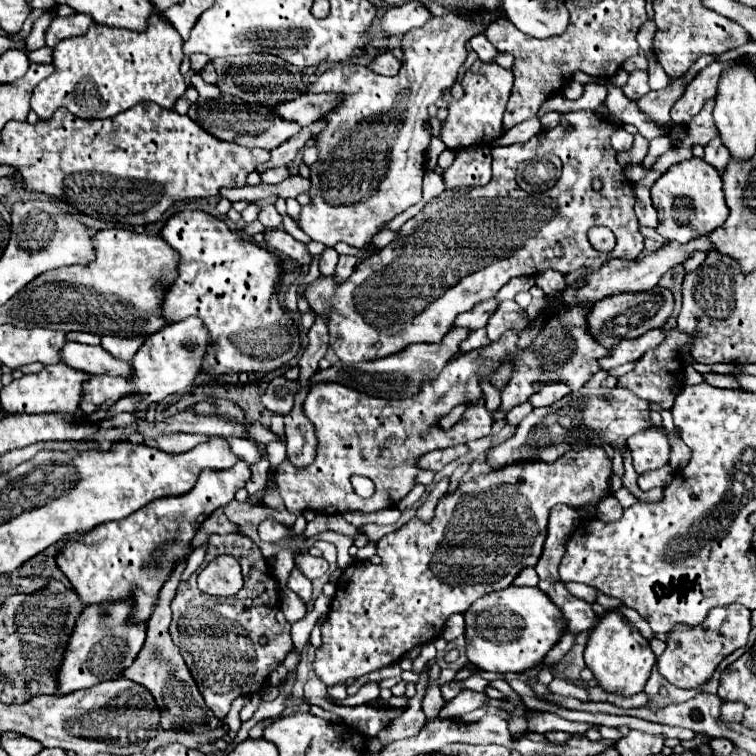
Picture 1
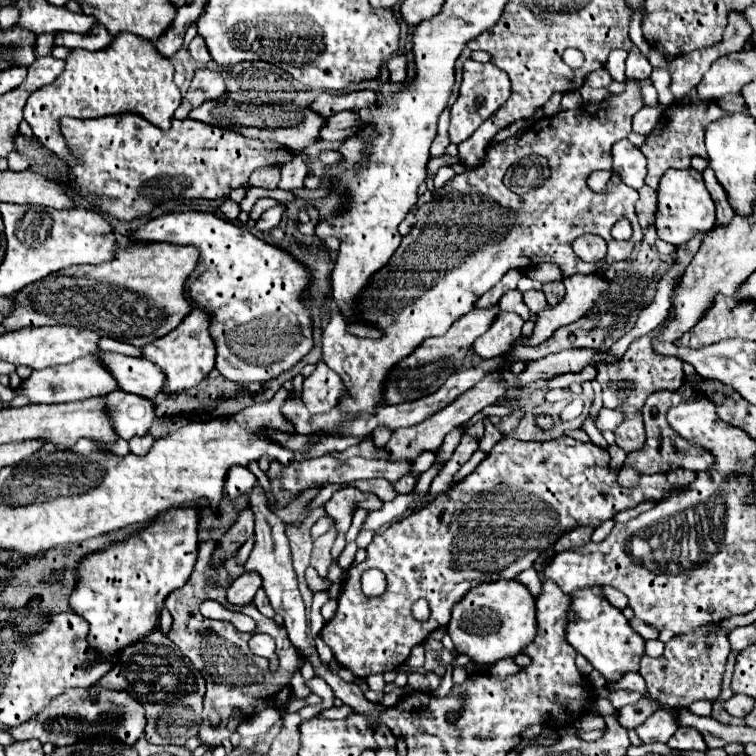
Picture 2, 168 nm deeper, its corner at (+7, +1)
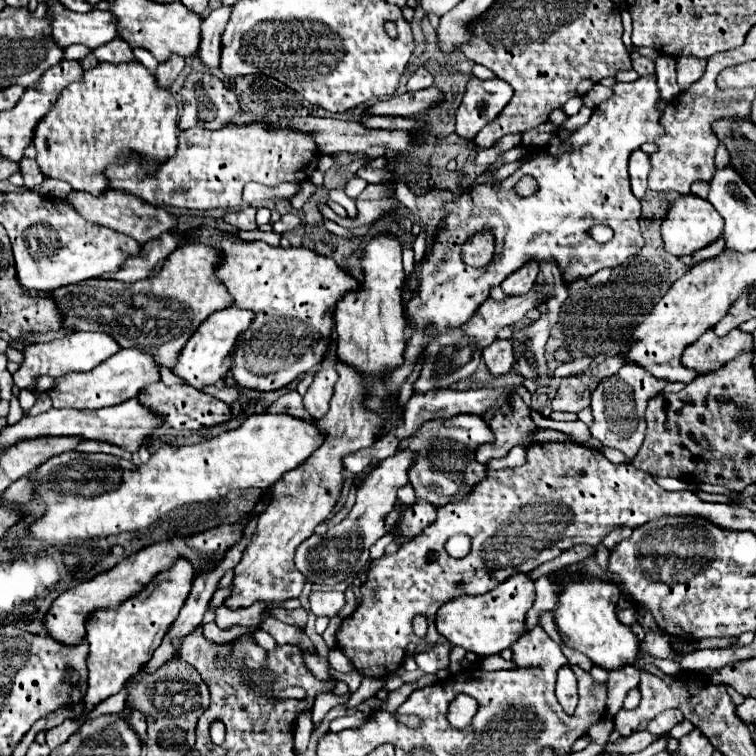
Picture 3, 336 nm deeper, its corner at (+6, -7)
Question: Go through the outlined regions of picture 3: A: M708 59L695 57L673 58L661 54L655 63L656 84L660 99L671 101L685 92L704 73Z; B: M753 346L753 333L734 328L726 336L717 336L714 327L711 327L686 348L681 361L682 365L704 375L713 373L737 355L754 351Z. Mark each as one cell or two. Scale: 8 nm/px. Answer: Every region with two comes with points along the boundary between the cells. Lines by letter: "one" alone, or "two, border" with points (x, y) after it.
A: two, border (677, 59), (675, 61), (676, 83), (681, 92)
B: one

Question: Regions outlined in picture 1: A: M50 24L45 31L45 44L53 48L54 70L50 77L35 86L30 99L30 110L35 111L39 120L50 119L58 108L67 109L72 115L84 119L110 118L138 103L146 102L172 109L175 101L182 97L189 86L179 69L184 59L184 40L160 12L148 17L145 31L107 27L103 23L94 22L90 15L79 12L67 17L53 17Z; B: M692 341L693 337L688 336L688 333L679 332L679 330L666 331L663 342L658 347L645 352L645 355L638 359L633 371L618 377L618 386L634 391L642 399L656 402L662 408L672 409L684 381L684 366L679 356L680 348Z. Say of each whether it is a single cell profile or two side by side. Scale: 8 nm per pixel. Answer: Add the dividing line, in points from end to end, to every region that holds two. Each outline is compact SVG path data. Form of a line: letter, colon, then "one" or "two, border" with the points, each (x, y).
A: two, border (94, 22), (83, 34), (63, 38), (54, 48)
B: one

